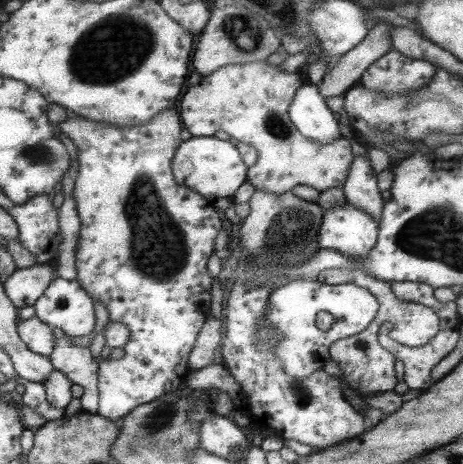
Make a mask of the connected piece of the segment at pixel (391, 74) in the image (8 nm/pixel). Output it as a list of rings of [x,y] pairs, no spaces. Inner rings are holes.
[[[392,49],[372,63],[359,82],[365,89],[392,97],[411,93],[432,83],[436,74],[435,64],[428,60],[414,59]]]

